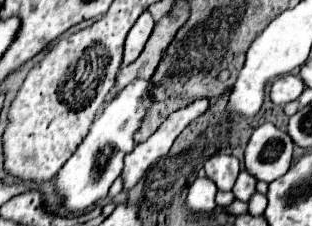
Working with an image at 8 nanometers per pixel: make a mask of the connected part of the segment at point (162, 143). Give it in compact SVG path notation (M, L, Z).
M207 99L195 101L191 105L187 105L185 109L179 109L175 113L171 113L163 125L149 137L149 141L135 145L133 153L129 153L129 157L125 157L125 167L123 167L123 183L125 189L131 189L141 175L145 175L145 171L161 157L167 155L167 151L171 149L173 141L177 139L177 135L193 121L197 119L205 109L209 107Z

